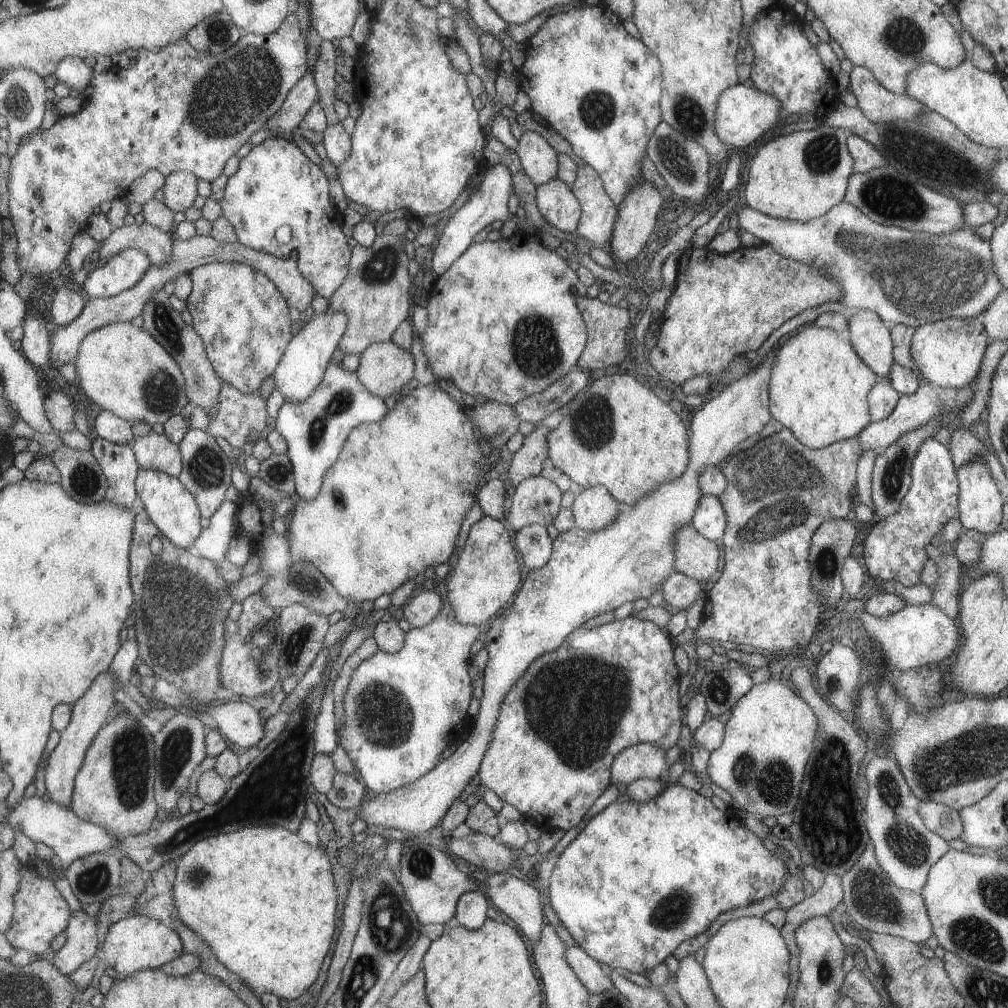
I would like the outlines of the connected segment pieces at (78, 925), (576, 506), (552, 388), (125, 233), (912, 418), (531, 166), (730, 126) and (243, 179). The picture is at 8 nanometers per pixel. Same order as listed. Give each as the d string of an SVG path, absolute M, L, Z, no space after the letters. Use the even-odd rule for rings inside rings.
M84 907L73 912L66 930L67 942L53 957L57 968L68 977L101 951L98 921L96 916L88 915Z
M603 486L581 490L574 496L570 510L574 519L574 526L585 531L597 531L612 522L612 519L622 509Z
M580 370L569 371L542 392L527 396L512 406L517 421L535 425L555 410L562 408L573 399L577 392L587 387L587 376Z
M146 221L143 224L123 225L115 229L109 239L101 244L96 254L96 261L105 263L123 250L133 248L145 254L150 264L161 265L166 261L170 242L171 232L162 232Z
M921 382L917 391L913 395L901 395L893 411L884 420L874 421L869 424L863 431L857 434L856 442L860 445L861 449L867 451L874 449L881 451L887 446L890 446L894 441L897 441L905 432L917 429L919 426L925 425L932 417L942 412L943 416L950 415L950 418L955 413L962 410L964 405L971 399L971 384L961 389L947 389L936 386L929 382Z
M523 131L515 152L520 159L522 170L535 187L556 178L558 156L539 134Z
M737 84L726 89L718 99L716 120L714 120L715 130L720 140L728 148L745 148L759 136L763 136L768 130L772 130L782 123L780 113L783 106L784 104L777 97L773 97L771 93Z
M279 137L267 138L239 160L239 167L233 176L229 176L218 203L221 216L231 224L237 243L277 259L291 258L300 273L312 284L316 294L329 299L346 279L350 247L345 242L339 220L329 208L325 176L313 162L309 162L295 143Z

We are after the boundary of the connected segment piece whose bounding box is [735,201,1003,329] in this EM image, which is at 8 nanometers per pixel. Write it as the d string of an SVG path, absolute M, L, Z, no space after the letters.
M844 201L832 207L825 215L805 223L767 217L746 205L738 205L735 210L741 230L757 237L761 243L769 244L780 256L815 265L828 279L838 281L844 288L844 294L838 301L843 307L851 311L862 309L875 312L889 326L903 324L917 329L921 325L952 317L979 317L1003 289L992 268L989 240L975 236L973 228L969 226L952 234L938 236L913 234L887 226L879 226L877 230L875 221L869 220L855 205Z

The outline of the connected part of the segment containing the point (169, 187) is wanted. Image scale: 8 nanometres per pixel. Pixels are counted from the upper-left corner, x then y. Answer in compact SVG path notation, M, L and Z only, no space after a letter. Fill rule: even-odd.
M176 171L164 178L162 204L172 213L184 212L192 206L196 193L197 178L189 172Z

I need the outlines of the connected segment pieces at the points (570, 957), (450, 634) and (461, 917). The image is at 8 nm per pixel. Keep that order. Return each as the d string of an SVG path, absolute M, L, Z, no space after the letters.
M565 946L564 960L587 992L601 993L613 987L609 976L601 971L599 963L592 960L579 946Z
M444 599L441 604L440 611L437 615L424 626L411 627L411 629L404 634L403 647L395 653L385 653L383 650L377 650L373 656L369 656L367 660L363 660L357 664L357 668L351 672L351 678L347 682L347 688L343 692L343 700L341 700L341 706L343 707L343 724L341 728L337 728L335 731L337 736L338 746L343 749L343 752L349 757L353 767L357 769L358 774L361 776L361 780L373 793L387 793L388 791L400 788L408 783L413 783L415 780L420 779L422 775L425 775L428 771L432 771L435 767L435 758L439 756L439 752L445 748L445 744L449 745L449 742L459 743L457 738L463 734L463 726L467 722L467 704L471 700L471 680L469 680L469 674L467 674L467 660L470 660L469 654L471 654L471 644L475 642L475 638L479 636L479 630L475 626L461 626L455 620L452 608Z
M475 888L460 896L454 918L462 928L477 929L485 923L485 912L487 900L481 891Z

